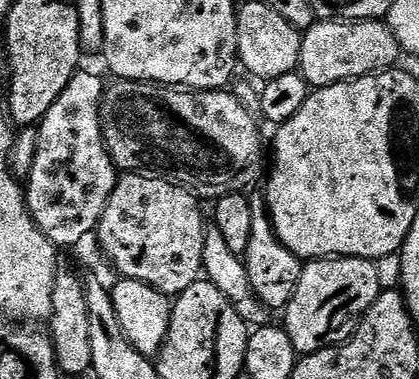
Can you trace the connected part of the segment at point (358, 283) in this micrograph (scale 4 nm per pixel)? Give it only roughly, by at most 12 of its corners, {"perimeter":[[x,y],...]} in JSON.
{"perimeter":[[372,259],[306,262],[283,312],[298,356],[344,343],[381,292]]}

